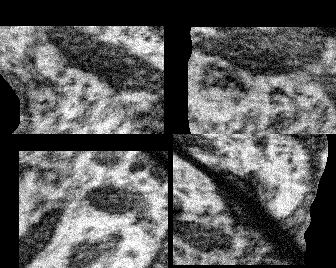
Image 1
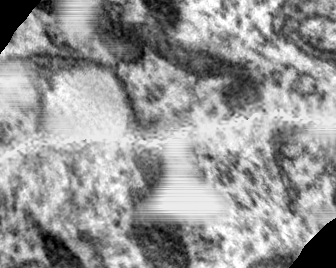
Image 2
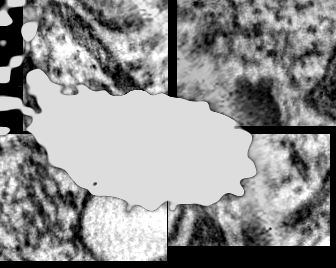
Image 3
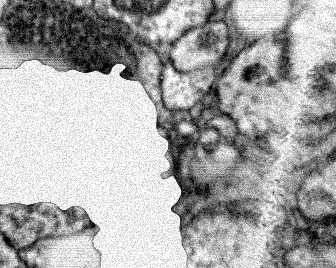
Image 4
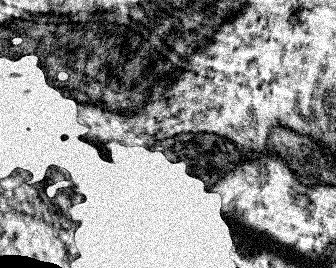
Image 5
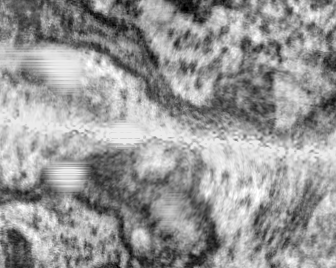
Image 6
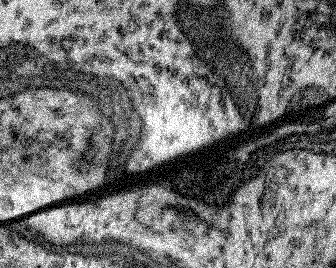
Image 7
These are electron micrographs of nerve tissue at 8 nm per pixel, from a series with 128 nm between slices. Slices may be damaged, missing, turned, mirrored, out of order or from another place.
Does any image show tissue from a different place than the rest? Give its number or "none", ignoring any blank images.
4

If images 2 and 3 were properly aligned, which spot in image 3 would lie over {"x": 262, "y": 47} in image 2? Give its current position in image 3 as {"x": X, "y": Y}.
{"x": 296, "y": 97}

